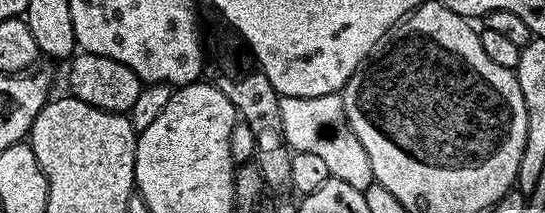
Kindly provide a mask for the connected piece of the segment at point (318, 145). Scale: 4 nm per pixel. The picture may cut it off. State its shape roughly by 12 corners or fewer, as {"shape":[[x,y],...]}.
{"shape":[[340,93],[280,97],[289,150],[363,191],[370,159]]}

